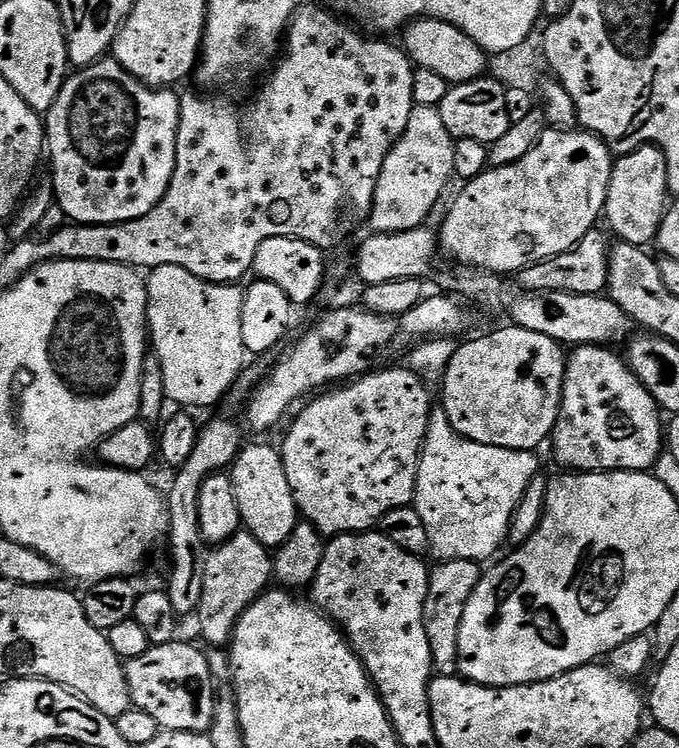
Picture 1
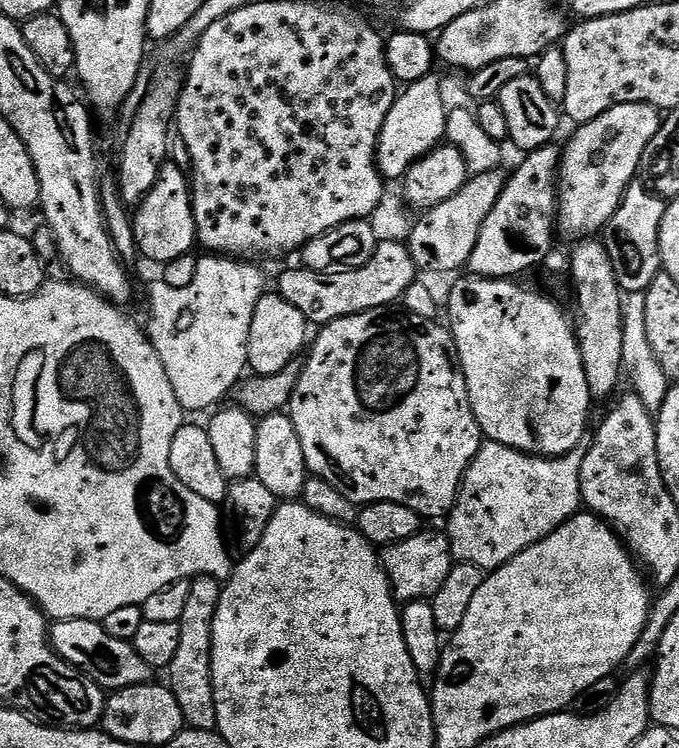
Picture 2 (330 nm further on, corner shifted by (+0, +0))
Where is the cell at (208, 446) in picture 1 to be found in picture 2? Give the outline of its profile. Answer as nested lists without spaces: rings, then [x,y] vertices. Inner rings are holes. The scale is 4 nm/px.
[[[198,576],[191,581],[190,598],[186,601],[186,610],[182,610],[179,623],[178,651],[174,653],[174,662],[170,662],[166,670],[167,687],[172,689],[174,698],[178,698],[185,725],[198,732],[211,732],[216,728],[216,703],[212,685],[212,631],[221,587],[221,581],[215,576]]]

